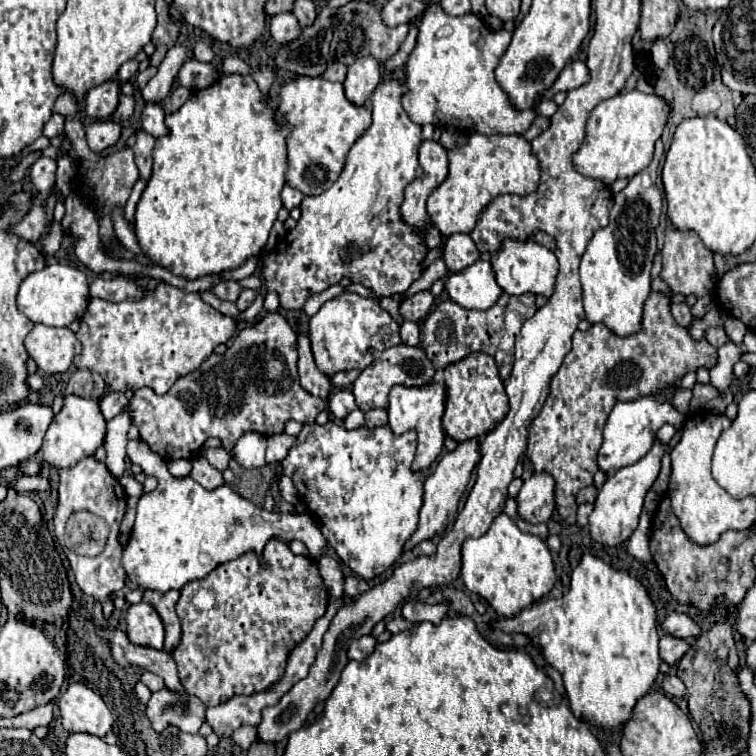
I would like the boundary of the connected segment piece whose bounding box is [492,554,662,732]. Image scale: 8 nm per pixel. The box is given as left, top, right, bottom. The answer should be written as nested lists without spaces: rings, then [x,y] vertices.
[[[584,554],[580,564],[574,568],[572,586],[566,596],[558,600],[536,602],[524,608],[516,618],[494,620],[492,628],[504,630],[508,634],[536,636],[546,662],[562,674],[574,716],[610,732],[618,732],[630,722],[636,702],[652,688],[662,662],[658,656],[656,608],[650,602],[646,588],[628,572],[616,572],[612,566],[590,554]]]

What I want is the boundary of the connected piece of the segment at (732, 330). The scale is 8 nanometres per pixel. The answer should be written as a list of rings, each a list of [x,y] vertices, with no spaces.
[[[728,318],[726,322],[724,322],[724,330],[726,330],[726,334],[728,334],[728,338],[732,340],[732,342],[736,342],[736,344],[740,344],[742,342],[742,336],[746,334],[746,326],[738,320],[738,318]]]

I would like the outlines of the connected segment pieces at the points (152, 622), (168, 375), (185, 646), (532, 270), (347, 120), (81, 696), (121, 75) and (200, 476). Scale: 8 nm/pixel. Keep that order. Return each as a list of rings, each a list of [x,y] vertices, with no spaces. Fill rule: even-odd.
[[[138,602],[128,608],[126,634],[132,644],[162,650],[164,626],[162,626],[158,612],[154,612],[154,608],[150,608],[150,604],[146,604],[146,602]]]
[[[158,284],[158,288],[148,292],[140,302],[126,300],[112,304],[102,298],[90,298],[84,316],[80,318],[80,330],[76,332],[78,340],[82,342],[82,354],[74,358],[74,366],[98,372],[104,378],[106,386],[116,392],[150,386],[154,392],[166,394],[178,378],[196,370],[214,352],[214,348],[228,342],[234,332],[236,322],[206,304],[200,294],[186,294],[168,284]]]
[[[270,538],[266,542],[262,558],[268,560],[266,568],[260,566],[260,558],[254,552],[246,552],[236,560],[220,564],[202,580],[192,580],[180,590],[176,614],[182,624],[182,638],[172,652],[172,658],[178,666],[178,676],[186,692],[198,696],[206,706],[218,706],[236,694],[250,696],[278,682],[286,668],[290,650],[308,636],[314,622],[328,608],[328,588],[318,572],[318,562],[314,558],[292,554],[288,542],[278,538]],[[200,588],[208,588],[216,596],[216,604],[208,612],[200,612],[192,606],[192,596]]]
[[[504,240],[502,250],[492,254],[492,266],[496,272],[496,280],[506,294],[544,294],[552,296],[554,292],[554,276],[558,274],[558,260],[552,250],[536,244],[536,242],[520,242],[520,240]]]
[[[300,76],[290,80],[280,90],[278,112],[292,126],[288,134],[288,172],[286,182],[302,194],[316,196],[328,190],[340,176],[346,152],[362,136],[362,124],[370,120],[368,106],[354,106],[344,96],[340,82],[330,82],[320,76]]]
[[[70,684],[66,694],[58,698],[62,726],[68,732],[88,732],[94,736],[104,736],[112,730],[112,712],[100,694],[84,684]]]
[[[128,60],[128,62],[124,62],[124,64],[118,68],[116,80],[126,82],[126,80],[134,78],[134,76],[136,76],[136,72],[138,72],[138,62],[136,62],[136,60]]]
[[[198,456],[192,460],[192,474],[190,474],[200,486],[204,488],[218,488],[224,484],[222,472],[210,466],[210,462],[204,456]]]

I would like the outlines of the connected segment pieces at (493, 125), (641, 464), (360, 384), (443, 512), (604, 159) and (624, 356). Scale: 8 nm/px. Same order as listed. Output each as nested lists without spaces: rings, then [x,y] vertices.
[[[430,4],[426,8],[424,20],[418,32],[418,44],[412,50],[406,62],[406,86],[408,94],[402,96],[402,104],[410,118],[416,124],[438,124],[442,128],[454,126],[458,130],[472,130],[472,132],[486,132],[486,134],[522,134],[532,124],[536,112],[528,108],[526,112],[518,112],[506,100],[506,94],[494,80],[494,68],[486,68],[486,64],[496,64],[498,56],[506,52],[506,44],[510,44],[510,30],[498,32],[484,32],[484,22],[474,14],[466,16],[448,16],[440,4]]]
[[[656,442],[652,446],[652,450],[642,460],[616,470],[614,476],[604,482],[604,486],[600,488],[598,498],[594,502],[594,510],[590,514],[590,536],[592,536],[592,540],[596,540],[604,546],[618,546],[618,544],[628,540],[628,536],[638,526],[638,516],[642,510],[644,496],[650,490],[650,486],[654,484],[654,480],[658,478],[660,460],[662,460],[664,452],[666,452],[666,444]]]
[[[400,344],[400,346],[386,348],[382,352],[374,352],[374,364],[366,366],[360,372],[360,376],[352,384],[352,392],[356,396],[358,408],[362,412],[368,412],[372,408],[386,408],[388,406],[388,394],[394,384],[402,384],[402,386],[430,384],[430,382],[434,382],[434,374],[436,374],[436,370],[420,346],[412,348],[412,346]]]
[[[466,440],[454,452],[448,452],[448,454],[442,456],[436,470],[424,482],[424,502],[422,502],[422,508],[420,508],[420,524],[418,524],[418,530],[406,540],[404,552],[412,550],[422,540],[432,540],[434,536],[440,536],[440,534],[446,532],[446,528],[450,526],[450,522],[456,516],[458,500],[460,500],[460,496],[462,496],[462,492],[464,492],[464,488],[468,484],[470,472],[478,464],[478,456],[480,456],[478,440]]]
[[[638,90],[620,92],[614,98],[600,102],[588,116],[582,146],[572,154],[574,168],[608,186],[618,178],[632,178],[650,164],[654,142],[660,138],[668,116],[670,106],[660,96],[642,94]]]
[[[660,292],[648,296],[642,330],[632,336],[620,338],[604,324],[592,324],[586,332],[574,332],[572,350],[552,376],[550,392],[540,414],[528,426],[526,450],[534,470],[554,478],[554,500],[562,520],[568,524],[576,522],[576,494],[590,486],[592,476],[598,472],[596,448],[600,446],[602,428],[612,406],[648,396],[702,366],[712,368],[716,358],[716,350],[712,350],[708,340],[694,340],[686,328],[676,324],[670,316],[670,300]]]

